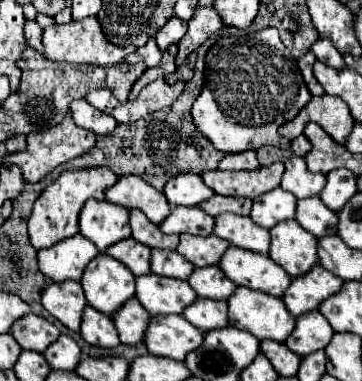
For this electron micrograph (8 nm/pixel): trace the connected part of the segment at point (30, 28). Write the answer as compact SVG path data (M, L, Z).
M25 20L25 40L31 48L35 48L37 52L43 52L43 44L41 44L41 26L35 20Z

